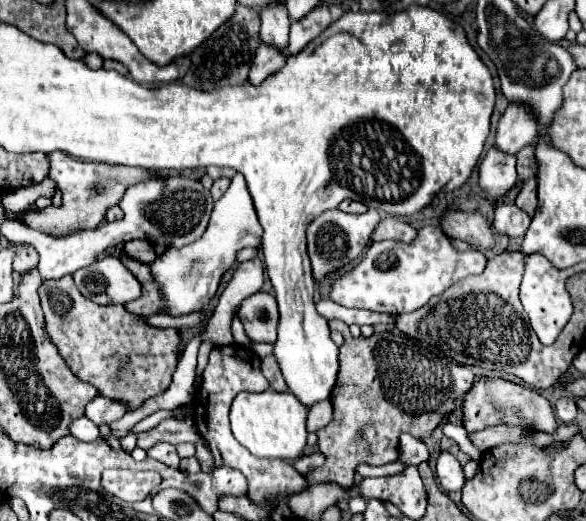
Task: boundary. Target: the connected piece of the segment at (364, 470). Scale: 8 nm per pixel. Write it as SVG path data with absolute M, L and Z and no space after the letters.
M391 462L391 464L383 464L381 466L371 466L371 464L359 464L357 466L357 472L363 477L381 477L387 476L387 474L395 474L395 472L401 472L405 466L401 462Z

